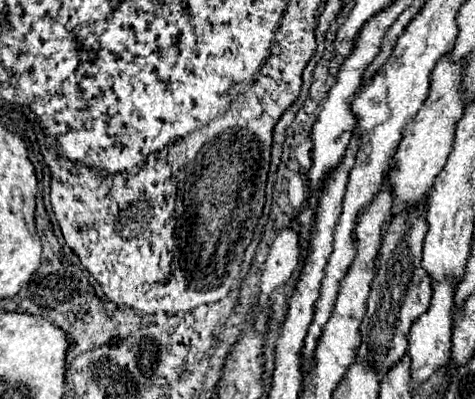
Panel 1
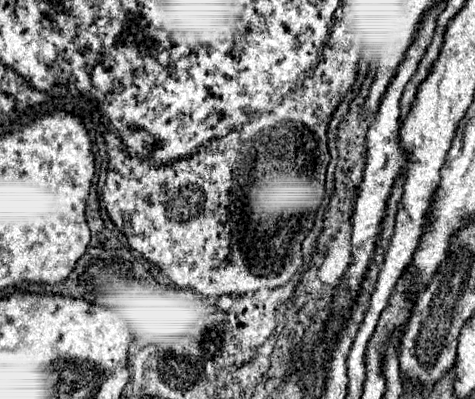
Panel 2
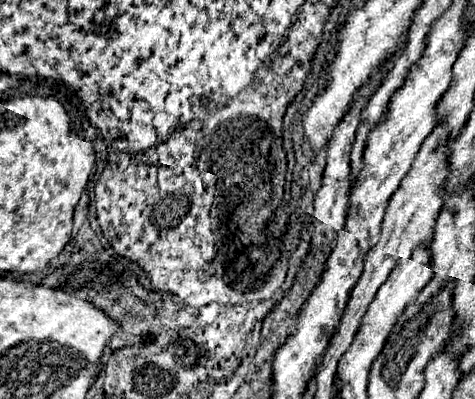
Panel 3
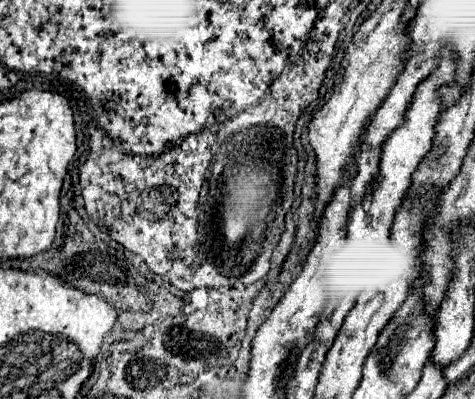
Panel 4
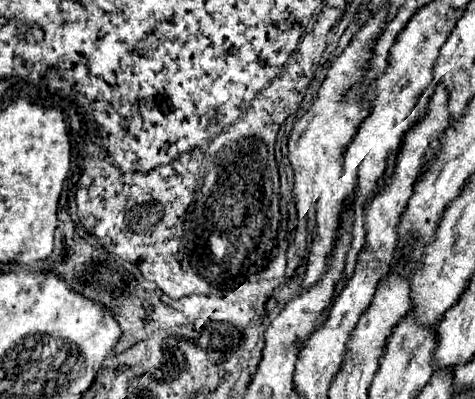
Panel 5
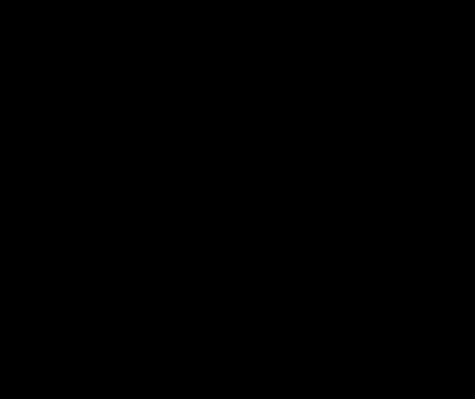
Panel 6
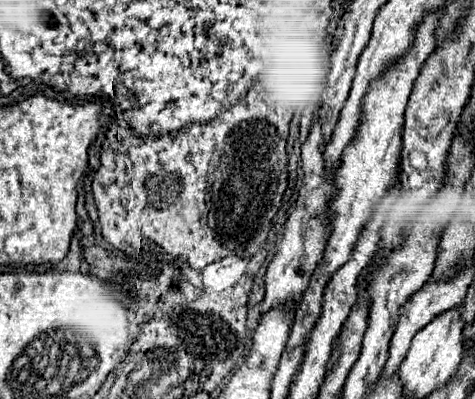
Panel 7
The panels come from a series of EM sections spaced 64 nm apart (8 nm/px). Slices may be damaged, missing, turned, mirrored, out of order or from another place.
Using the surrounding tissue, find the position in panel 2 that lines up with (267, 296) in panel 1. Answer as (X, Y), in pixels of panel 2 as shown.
(320, 289)

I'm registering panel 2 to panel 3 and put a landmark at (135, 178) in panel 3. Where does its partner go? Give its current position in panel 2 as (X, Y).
(146, 175)

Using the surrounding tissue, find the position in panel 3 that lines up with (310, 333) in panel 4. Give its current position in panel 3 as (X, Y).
(323, 344)

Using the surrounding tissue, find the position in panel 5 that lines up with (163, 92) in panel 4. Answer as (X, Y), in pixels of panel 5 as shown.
(156, 110)

